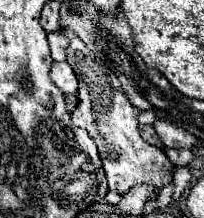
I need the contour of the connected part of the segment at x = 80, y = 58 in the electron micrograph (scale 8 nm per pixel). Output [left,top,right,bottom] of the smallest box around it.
[63,30,173,200]

